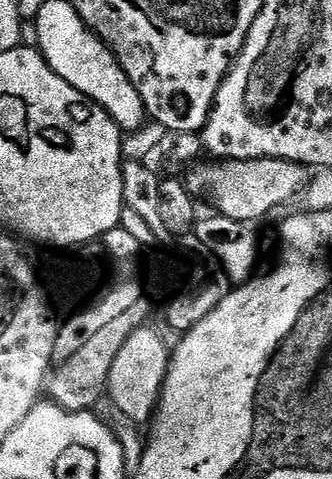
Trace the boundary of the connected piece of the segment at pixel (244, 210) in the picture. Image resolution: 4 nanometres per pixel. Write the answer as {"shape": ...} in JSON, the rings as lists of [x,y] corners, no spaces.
{"shape":[[[226,159],[223,161],[197,162],[186,178],[188,192],[194,197],[205,199],[213,203],[215,209],[221,216],[233,219],[240,223],[255,224],[255,219],[263,220],[275,206],[282,206],[294,197],[308,184],[310,178],[309,168],[302,163],[291,163],[289,159]]]}

